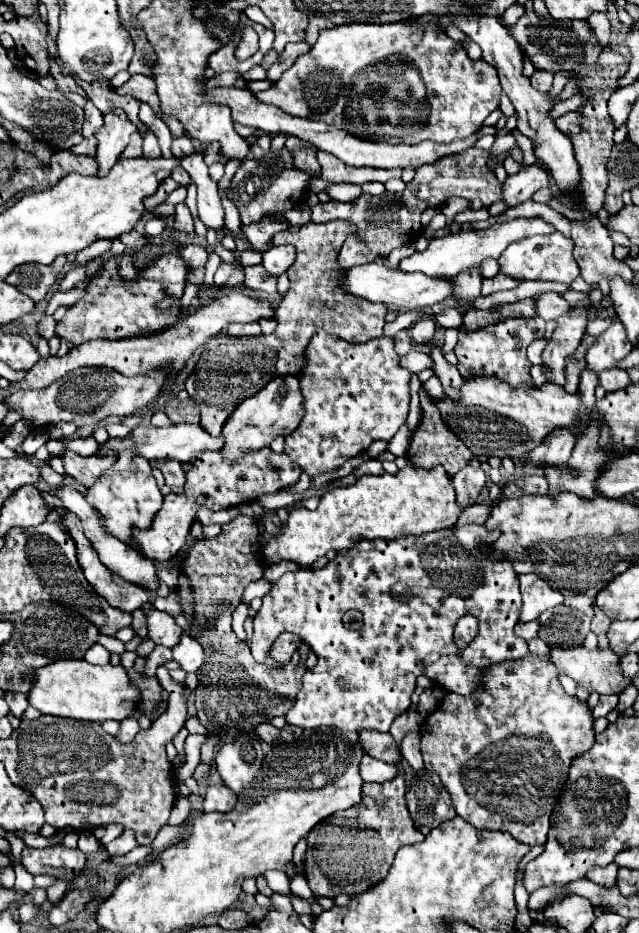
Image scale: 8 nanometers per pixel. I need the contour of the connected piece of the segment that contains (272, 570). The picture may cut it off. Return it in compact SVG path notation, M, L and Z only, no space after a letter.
M281 561L281 563L273 563L271 567L265 567L265 577L271 581L271 583L275 583L281 575L285 575L287 571L297 571L297 569L301 569L297 563L293 563L293 561Z

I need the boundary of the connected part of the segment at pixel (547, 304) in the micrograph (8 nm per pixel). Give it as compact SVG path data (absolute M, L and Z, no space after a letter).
M543 293L535 299L535 313L545 321L553 321L555 317L561 317L563 313L567 313L567 309L569 303L559 293Z

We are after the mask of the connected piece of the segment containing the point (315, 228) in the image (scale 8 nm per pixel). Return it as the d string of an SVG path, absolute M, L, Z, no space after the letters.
M329 221L321 225L307 223L295 233L277 233L273 237L277 243L295 245L297 249L297 259L287 271L291 287L277 307L277 329L273 335L259 337L217 335L205 343L195 371L185 381L189 397L197 399L201 409L203 429L209 429L215 437L221 435L225 421L241 401L253 397L279 375L299 375L305 365L307 343L319 327L349 343L367 343L383 337L387 305L353 297L341 289L345 271L337 263L337 255L351 233L355 233L355 225L347 221Z

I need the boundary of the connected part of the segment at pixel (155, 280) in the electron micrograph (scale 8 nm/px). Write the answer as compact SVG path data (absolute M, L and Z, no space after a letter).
M163 253L155 261L147 263L143 269L137 271L131 283L123 283L119 275L119 265L115 257L103 261L97 275L93 275L87 283L87 295L77 301L73 307L67 309L65 317L57 323L55 335L61 341L79 347L81 343L93 339L125 339L125 337L143 337L165 331L177 323L179 307L173 303L169 309L157 309L157 305L171 297L177 301L187 285L187 265L179 253Z

